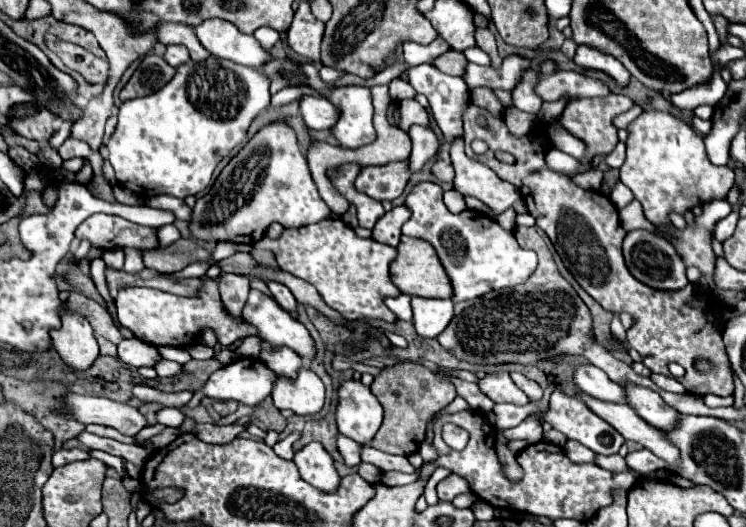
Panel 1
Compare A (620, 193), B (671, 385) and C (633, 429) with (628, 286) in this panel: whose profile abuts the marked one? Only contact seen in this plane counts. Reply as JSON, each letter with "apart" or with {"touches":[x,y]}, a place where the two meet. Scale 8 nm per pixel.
{"A":{"touches":[613,202]},"B":{"touches":[661,374]},"C":"apart"}

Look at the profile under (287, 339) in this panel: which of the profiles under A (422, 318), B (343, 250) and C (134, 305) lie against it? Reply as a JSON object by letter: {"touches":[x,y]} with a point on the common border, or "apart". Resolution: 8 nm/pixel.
{"A":"apart","B":"apart","C":{"touches":[251,324]}}

